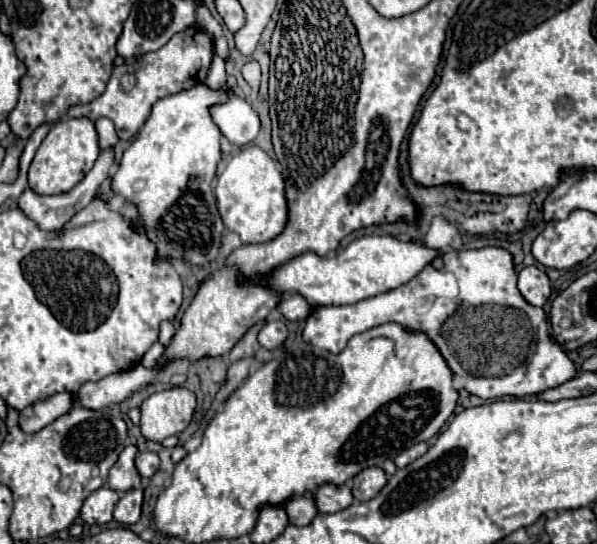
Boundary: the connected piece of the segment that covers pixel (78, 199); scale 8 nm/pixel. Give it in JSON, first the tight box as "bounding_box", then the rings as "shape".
{"bounding_box":[18,149,114,231],"shape":[[[106,149],[106,151],[100,153],[100,157],[96,159],[94,167],[86,173],[86,177],[84,177],[72,191],[62,193],[62,195],[50,195],[50,197],[46,197],[46,195],[38,195],[38,193],[34,193],[30,187],[26,187],[24,193],[22,193],[22,199],[18,197],[18,207],[20,207],[20,203],[22,203],[22,211],[24,211],[30,219],[34,219],[42,229],[46,229],[46,231],[62,229],[62,225],[64,225],[76,211],[80,211],[82,207],[86,207],[86,205],[90,203],[90,199],[96,195],[100,183],[102,183],[102,181],[108,177],[108,173],[112,171],[112,165],[114,165],[114,161],[112,161],[112,149]]]}

